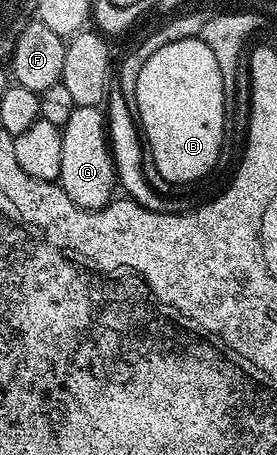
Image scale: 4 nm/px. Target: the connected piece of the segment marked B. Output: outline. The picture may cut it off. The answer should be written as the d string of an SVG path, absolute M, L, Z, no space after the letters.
M195 36L179 40L178 42L170 42L170 46L162 46L162 50L158 50L155 54L150 54L150 58L147 59L146 66L143 67L139 76L138 110L144 112L144 120L139 123L139 127L142 129L142 136L146 141L147 151L149 153L152 151L152 164L156 167L157 174L168 184L192 184L195 180L202 179L220 160L220 147L224 144L224 115L226 115L222 70L218 70L218 62L214 59L210 46L206 46L204 40Z

